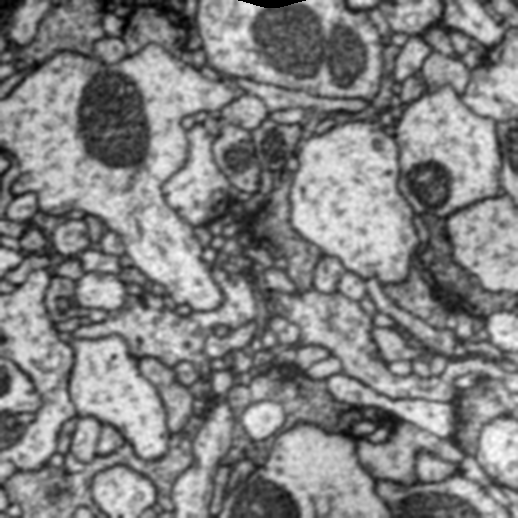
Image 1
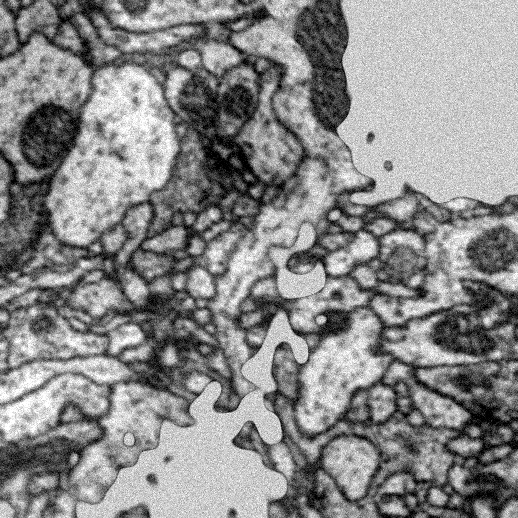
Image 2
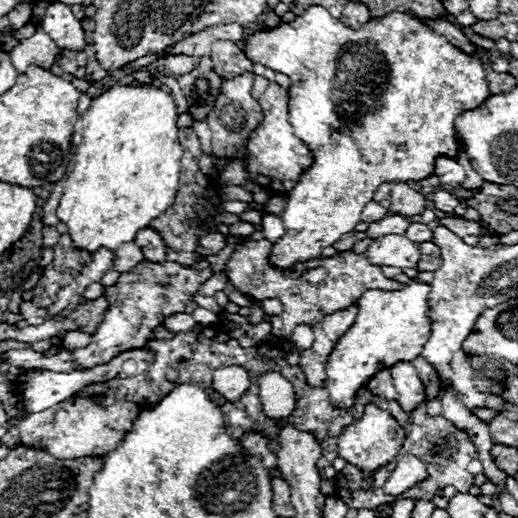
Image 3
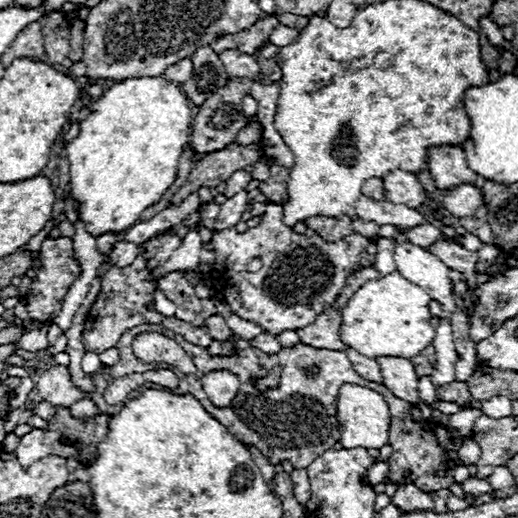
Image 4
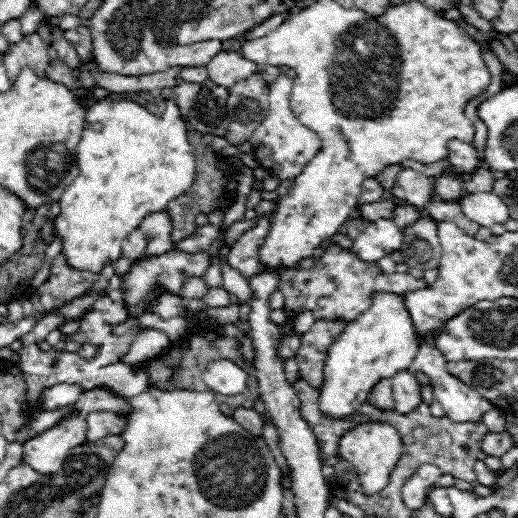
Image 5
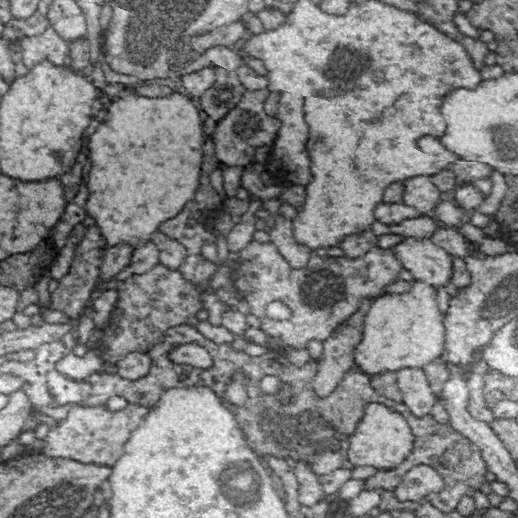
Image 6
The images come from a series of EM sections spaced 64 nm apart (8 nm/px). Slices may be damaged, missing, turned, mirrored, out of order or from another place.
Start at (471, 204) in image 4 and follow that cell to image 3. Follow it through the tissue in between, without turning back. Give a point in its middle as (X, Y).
(444, 201)

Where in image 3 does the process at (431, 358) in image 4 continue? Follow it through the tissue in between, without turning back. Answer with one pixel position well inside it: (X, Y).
(429, 379)

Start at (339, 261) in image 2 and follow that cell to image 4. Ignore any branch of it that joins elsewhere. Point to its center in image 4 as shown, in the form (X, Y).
(418, 266)

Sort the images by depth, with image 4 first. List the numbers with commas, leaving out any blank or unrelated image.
4, 6, 3, 1, 5, 2

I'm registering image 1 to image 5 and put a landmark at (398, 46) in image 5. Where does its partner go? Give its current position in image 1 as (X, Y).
(80, 98)

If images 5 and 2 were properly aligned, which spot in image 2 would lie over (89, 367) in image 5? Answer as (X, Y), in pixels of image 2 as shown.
(72, 332)

